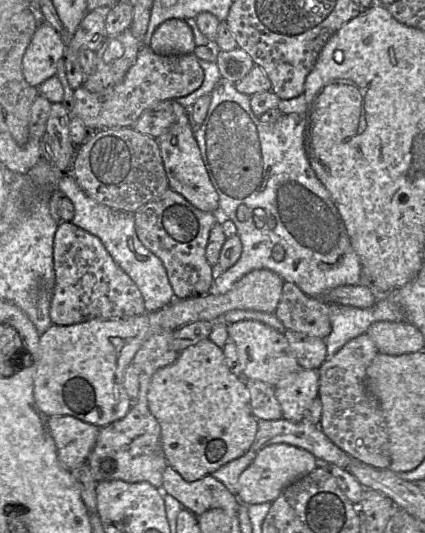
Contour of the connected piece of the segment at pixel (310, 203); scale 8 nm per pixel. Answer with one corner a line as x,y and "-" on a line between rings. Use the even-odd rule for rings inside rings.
221,77
211,94
210,105
203,123
195,127
194,136
197,141
200,153
206,167
209,178
219,196
219,213
223,218
234,222
237,228
237,235
242,244
242,253
238,261
224,272
216,273
213,281
212,292
225,294
232,286
247,273
257,269
268,269
278,274
284,282
296,284
306,295
314,298
322,297
328,290
342,285
359,284
361,278
362,264
358,254
355,252
348,236
345,224
331,198
330,193
317,178
313,171
304,150
303,136
306,116
306,100
303,94
292,99
281,99
277,108
281,112
280,118
274,123
263,123
257,118
250,107
250,96
236,90
234,84
-
296,113
301,118
297,123
290,114
-
275,245
280,245
285,251
284,259
277,262
272,257
272,250

